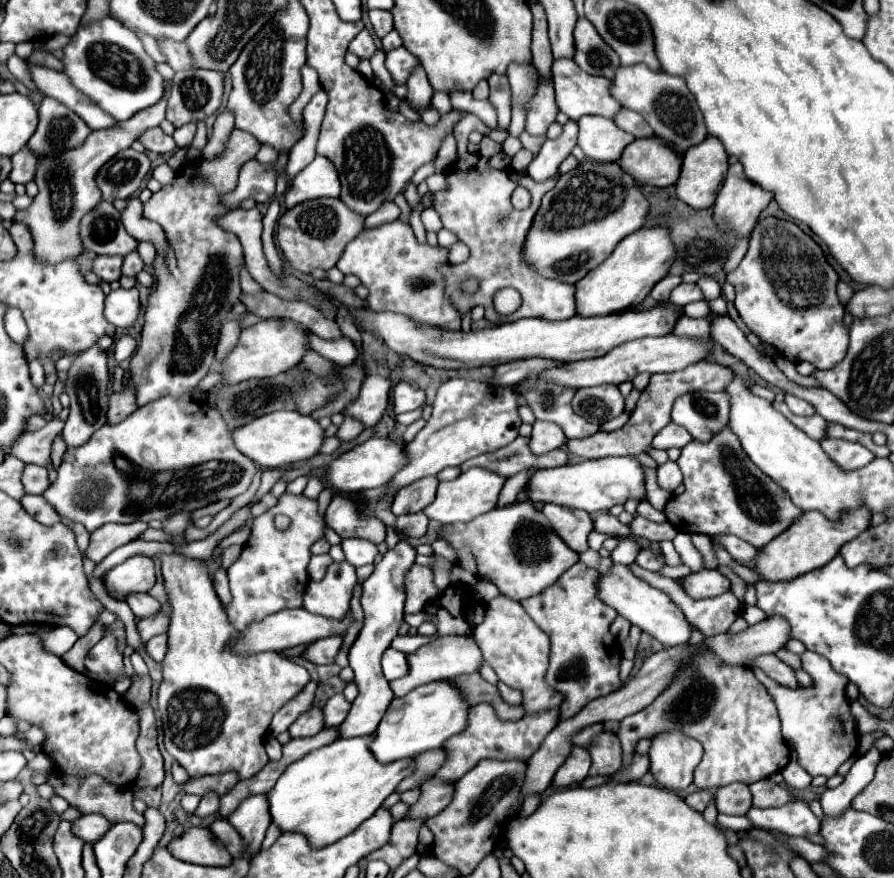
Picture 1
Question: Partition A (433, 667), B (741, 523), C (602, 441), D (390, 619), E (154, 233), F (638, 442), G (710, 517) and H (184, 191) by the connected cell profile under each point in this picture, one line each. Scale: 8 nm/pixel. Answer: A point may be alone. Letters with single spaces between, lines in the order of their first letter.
A
B G
C F
D
E
H

